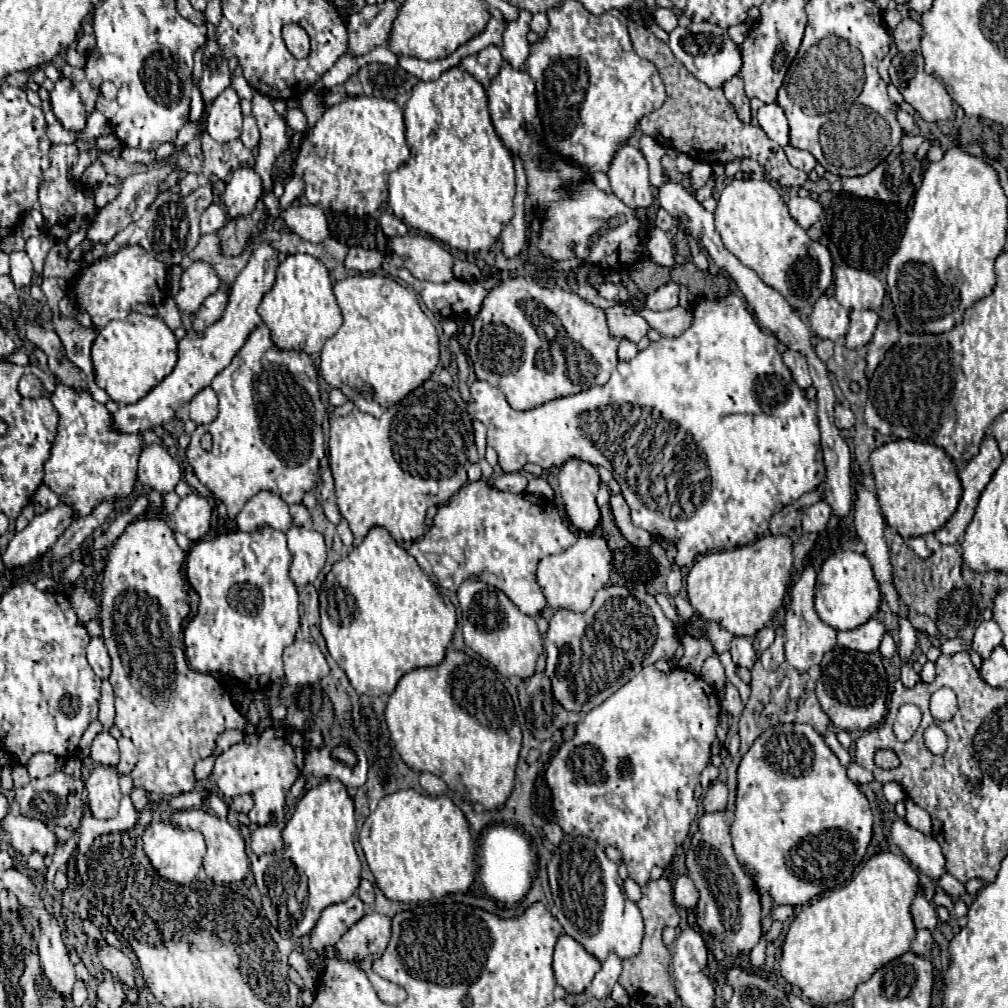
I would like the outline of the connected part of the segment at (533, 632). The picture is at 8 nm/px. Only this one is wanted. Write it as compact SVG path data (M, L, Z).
M464 580L458 588L458 602L462 610L466 646L486 658L506 678L532 676L536 670L536 660L544 652L536 622L522 614L504 592L482 584L480 580Z

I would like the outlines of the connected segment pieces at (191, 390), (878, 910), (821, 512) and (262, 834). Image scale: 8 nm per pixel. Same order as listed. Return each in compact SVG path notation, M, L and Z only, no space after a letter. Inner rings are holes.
M262 240L254 242L254 250L252 250L248 264L238 274L236 282L230 288L230 300L224 310L224 316L216 324L212 324L212 328L208 328L208 332L204 332L204 336L196 336L196 332L188 330L188 334L178 342L178 362L174 366L172 374L166 376L158 386L154 386L142 400L120 406L112 414L114 424L120 432L138 434L138 432L144 432L144 430L170 422L176 416L176 412L182 410L200 390L210 386L212 378L232 362L232 358L242 348L248 334L260 324L262 318L258 316L256 310L258 310L264 294L274 286L276 268L278 268L278 252L276 252L274 244L262 242Z
M880 852L872 856L847 884L824 892L820 898L814 898L806 908L796 914L782 946L782 976L790 984L798 986L802 994L816 1004L848 1002L858 984L866 982L878 968L910 950L910 944L916 938L916 928L910 912L916 894L918 872L904 856L898 856L894 852Z
M824 500L812 504L804 516L802 516L802 528L806 532L822 532L826 528L826 522L830 520L830 508Z
M268 824L268 826L258 826L252 832L252 844L250 844L252 852L262 856L262 854L274 854L280 852L284 848L284 840L282 840L282 832L278 826Z

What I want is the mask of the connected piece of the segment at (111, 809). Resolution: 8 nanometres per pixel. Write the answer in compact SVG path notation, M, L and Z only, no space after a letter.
M98 766L92 770L86 780L88 804L94 818L112 818L118 812L118 802L122 798L120 792L120 772L116 766Z

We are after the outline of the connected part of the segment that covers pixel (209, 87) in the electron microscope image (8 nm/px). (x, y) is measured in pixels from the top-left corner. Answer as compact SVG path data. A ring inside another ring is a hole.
M208 40L204 48L204 62L206 64L204 64L198 88L202 92L202 100L212 102L222 90L230 86L228 62L224 60L224 54L220 52L220 46L214 40Z

